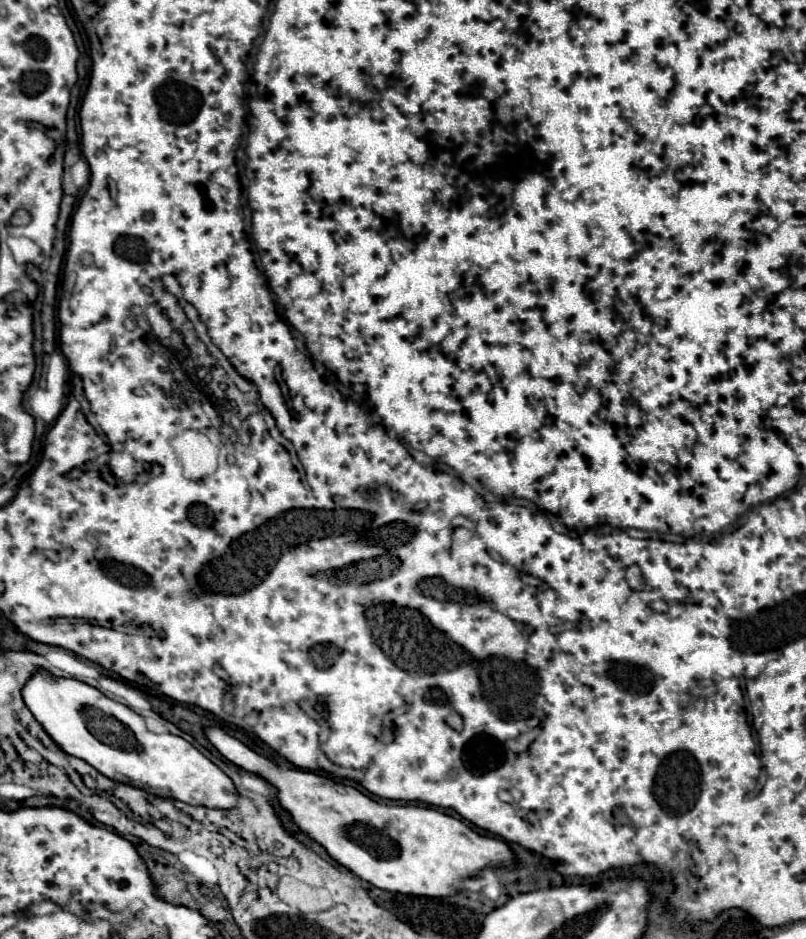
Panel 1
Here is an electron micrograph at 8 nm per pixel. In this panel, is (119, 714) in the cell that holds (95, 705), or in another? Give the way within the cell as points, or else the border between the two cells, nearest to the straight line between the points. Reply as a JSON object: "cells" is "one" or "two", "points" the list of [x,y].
{"cells":"one","points":[[116,710]]}

